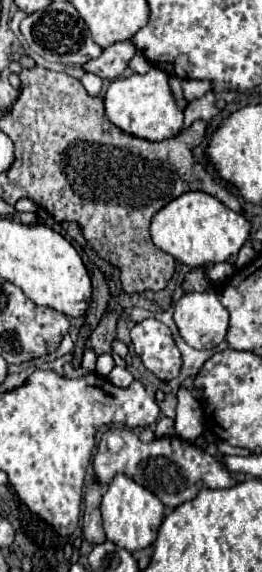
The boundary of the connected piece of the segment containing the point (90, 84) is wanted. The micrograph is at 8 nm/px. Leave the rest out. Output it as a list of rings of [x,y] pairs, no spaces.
[[[86,73],[86,75],[82,77],[82,85],[84,85],[84,89],[88,91],[88,95],[100,95],[102,79],[96,77],[96,75],[92,75],[92,73]]]

